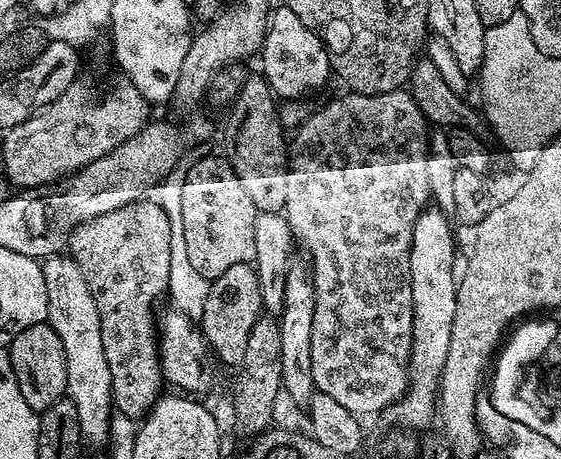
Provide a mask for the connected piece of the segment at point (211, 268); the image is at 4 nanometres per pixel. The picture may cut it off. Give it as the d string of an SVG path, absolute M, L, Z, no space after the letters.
M200 156L196 160L196 163L187 167L185 183L182 184L182 215L190 261L194 264L197 272L211 280L222 276L222 272L228 271L229 268L234 268L234 264L255 263L254 230L257 211L253 201L250 200L249 193L245 191L245 186L227 157Z

